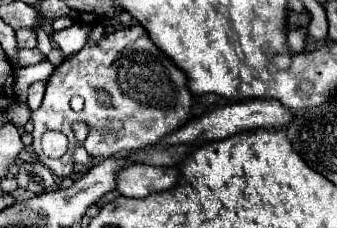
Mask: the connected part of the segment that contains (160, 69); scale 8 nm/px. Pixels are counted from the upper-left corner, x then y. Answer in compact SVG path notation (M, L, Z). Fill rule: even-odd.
M134 23L124 29L116 29L112 33L106 33L100 37L94 45L84 45L76 55L68 57L58 65L52 73L52 77L46 83L46 95L38 111L32 113L34 121L34 153L38 159L54 171L58 177L68 177L72 173L74 165L74 149L76 149L76 137L72 133L72 123L78 119L84 119L90 125L90 135L84 141L84 149L94 159L104 159L118 153L130 153L144 149L148 145L154 145L164 135L172 133L174 129L182 127L188 121L190 109L192 109L194 97L190 89L186 87L186 77L172 61L154 47L148 33ZM98 91L106 91L112 95L112 107L102 105L96 95ZM74 95L82 95L86 105L80 113L74 113L70 109L70 99ZM48 131L60 131L68 137L70 147L66 155L60 159L46 159L40 147L42 135Z

